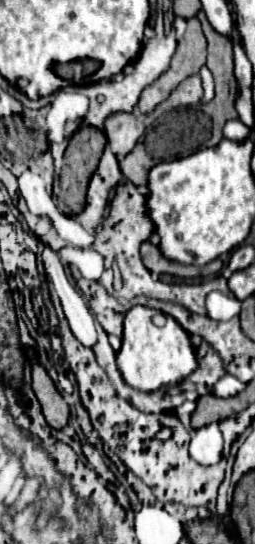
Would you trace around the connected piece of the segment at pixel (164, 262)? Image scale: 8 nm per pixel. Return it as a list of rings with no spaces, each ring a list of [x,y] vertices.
[[[144,242],[142,244],[142,262],[150,272],[156,274],[172,274],[172,276],[182,276],[182,278],[194,278],[194,276],[210,276],[216,274],[222,268],[222,262],[216,260],[208,266],[188,266],[188,264],[180,264],[174,262],[166,256],[162,256],[160,248],[154,246],[152,242]]]

